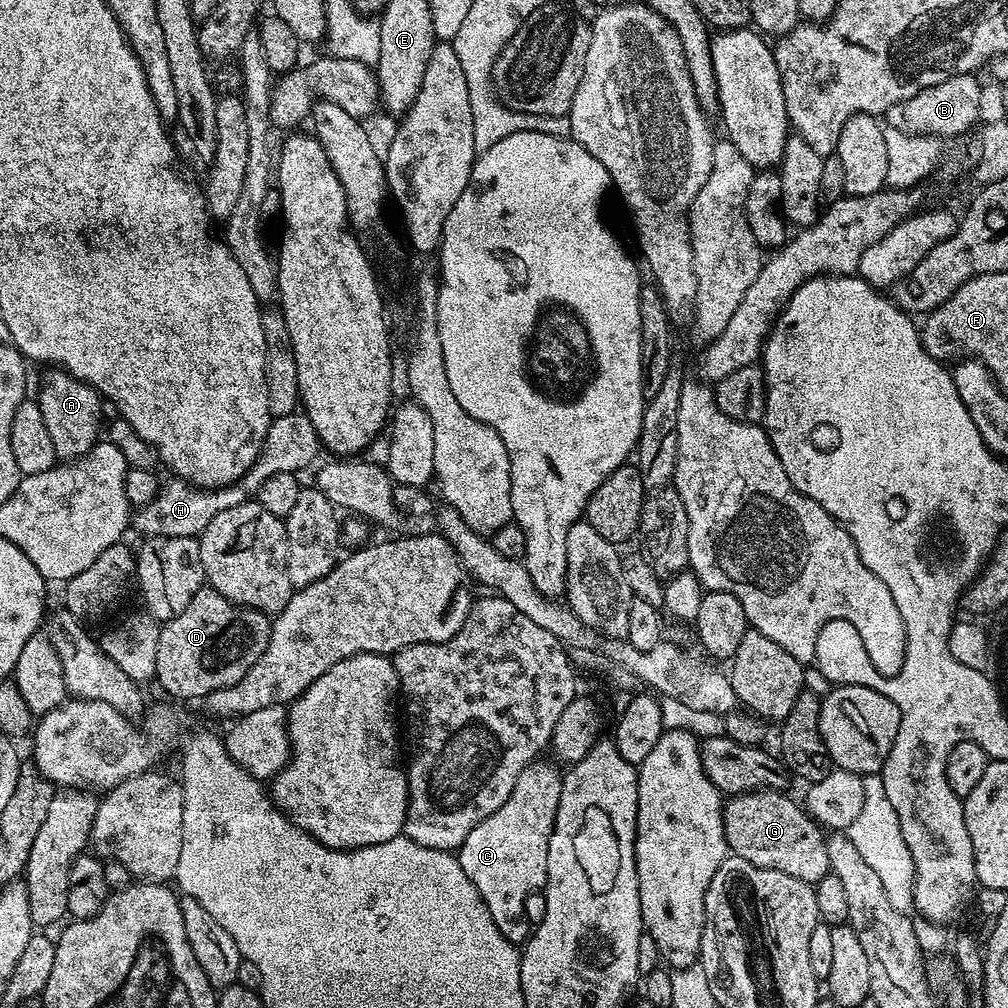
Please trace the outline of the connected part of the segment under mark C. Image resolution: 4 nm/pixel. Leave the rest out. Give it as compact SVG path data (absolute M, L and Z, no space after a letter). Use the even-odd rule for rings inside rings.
M544 758L528 764L526 770L518 774L510 798L506 798L494 814L478 822L458 850L462 870L466 870L466 878L474 882L482 902L486 902L494 926L517 946L523 945L530 935L523 903L528 895L541 891L548 882L548 843L556 825L564 785L561 769L552 764L547 764Z

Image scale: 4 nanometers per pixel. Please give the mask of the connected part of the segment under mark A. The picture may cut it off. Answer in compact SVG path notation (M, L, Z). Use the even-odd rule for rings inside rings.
M56 366L44 376L44 381L40 384L40 396L38 395L38 403L42 410L42 419L46 421L46 430L50 430L50 438L54 441L54 450L57 457L61 461L71 462L76 459L77 456L84 456L92 445L97 443L99 434L102 432L102 424L100 428L100 403L102 403L102 397L99 392L96 391L92 385L87 384L84 380L79 380L65 372L63 368Z

